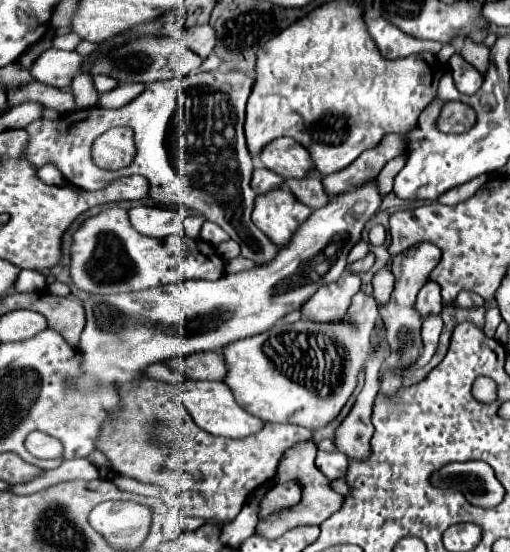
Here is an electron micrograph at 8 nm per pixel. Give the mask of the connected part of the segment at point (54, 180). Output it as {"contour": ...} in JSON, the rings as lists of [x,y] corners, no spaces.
{"contour":[[[52,163],[42,165],[42,167],[38,169],[38,177],[40,177],[44,183],[50,183],[50,185],[64,185],[64,183],[66,183],[66,179],[64,179],[62,173],[58,171],[58,167],[52,165]]]}

